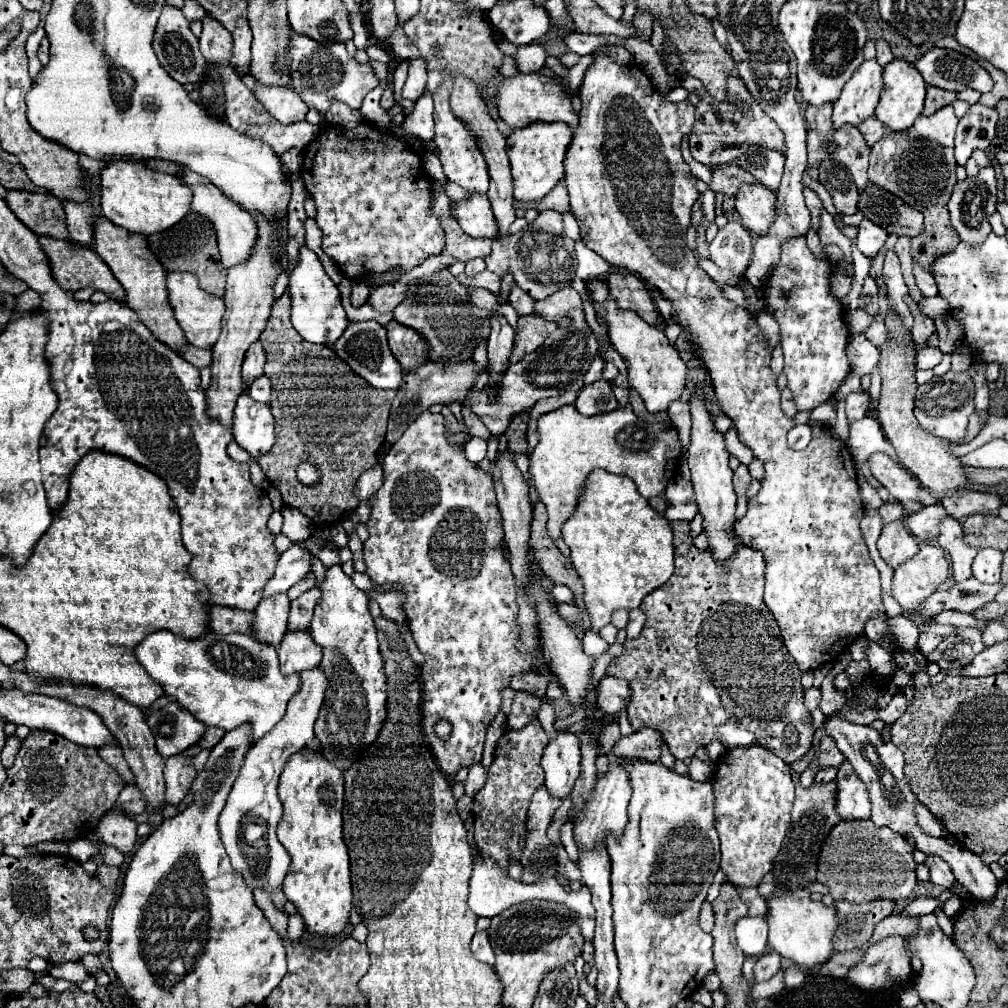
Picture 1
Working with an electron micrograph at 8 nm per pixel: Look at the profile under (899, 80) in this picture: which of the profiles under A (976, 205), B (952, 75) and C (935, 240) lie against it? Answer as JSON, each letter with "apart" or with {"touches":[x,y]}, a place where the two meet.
{"A":"apart","B":{"touches":[920,73]},"C":{"touches":[898,131]}}

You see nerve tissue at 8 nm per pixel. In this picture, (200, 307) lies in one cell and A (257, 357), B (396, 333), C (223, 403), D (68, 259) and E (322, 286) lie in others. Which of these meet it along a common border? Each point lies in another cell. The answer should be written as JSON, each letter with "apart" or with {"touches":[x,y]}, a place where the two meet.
{"A":"apart","B":"apart","C":{"touches":[220,322]},"D":"apart","E":"apart"}

